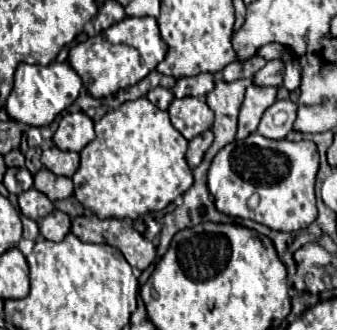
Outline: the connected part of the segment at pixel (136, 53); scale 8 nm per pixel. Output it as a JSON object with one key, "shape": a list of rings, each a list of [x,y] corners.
{"shape":[[[125,17],[107,31],[75,45],[69,51],[69,63],[93,97],[107,97],[119,89],[139,83],[157,67],[159,61],[163,61],[165,55],[167,43],[161,39],[157,21],[153,17]]]}

